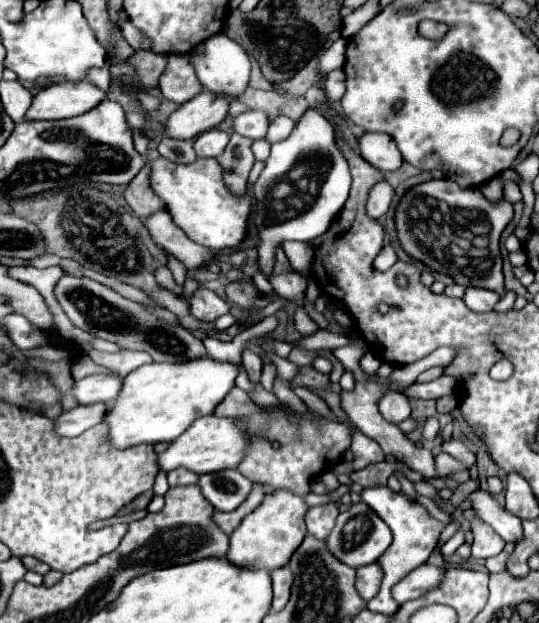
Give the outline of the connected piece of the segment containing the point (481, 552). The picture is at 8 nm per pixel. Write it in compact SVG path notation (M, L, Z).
M465 510L463 516L465 516L465 520L469 520L471 532L473 532L473 544L471 544L473 558L485 560L503 550L505 542L499 538L499 534L495 534L495 530L491 530L487 524L483 524L483 520L479 520L473 510Z

